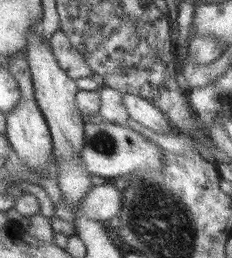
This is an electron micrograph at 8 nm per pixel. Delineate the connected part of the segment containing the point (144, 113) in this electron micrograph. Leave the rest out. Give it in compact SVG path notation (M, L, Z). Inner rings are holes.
M124 93L121 94L121 102L127 116L131 120L135 120L143 127L147 127L147 129L151 129L155 133L175 134L175 129L165 119L165 115L149 101L132 93Z

